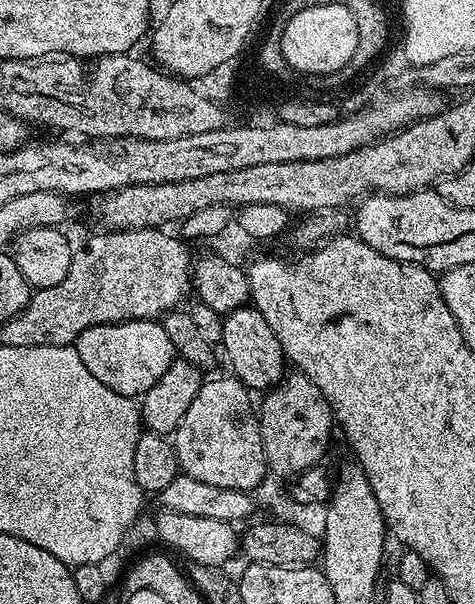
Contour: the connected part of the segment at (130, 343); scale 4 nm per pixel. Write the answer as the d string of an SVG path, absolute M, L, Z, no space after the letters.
M119 321L117 325L91 325L82 331L75 341L82 363L86 363L90 375L106 383L110 391L118 391L133 399L150 391L174 360L172 344L163 324L154 321Z

